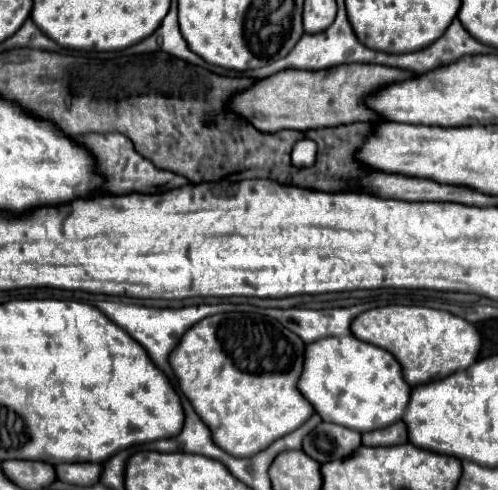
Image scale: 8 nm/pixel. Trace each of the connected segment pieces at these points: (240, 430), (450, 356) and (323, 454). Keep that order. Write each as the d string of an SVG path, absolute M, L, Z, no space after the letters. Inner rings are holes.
M223 313L205 317L193 325L183 335L179 347L169 355L169 363L179 379L181 391L211 429L213 441L235 457L247 457L255 455L255 451L263 451L267 443L295 431L295 427L301 427L315 413L311 403L307 403L297 389L297 377L305 363L305 347L299 335L271 317L259 313Z
M387 305L361 313L353 323L351 331L357 339L371 345L379 345L395 355L403 365L403 377L411 387L425 385L431 381L445 379L455 371L471 367L479 359L481 339L473 323L451 315L449 311L437 311L429 307L413 305Z
M321 423L303 439L303 451L319 463L345 459L361 445L361 433L335 423Z

